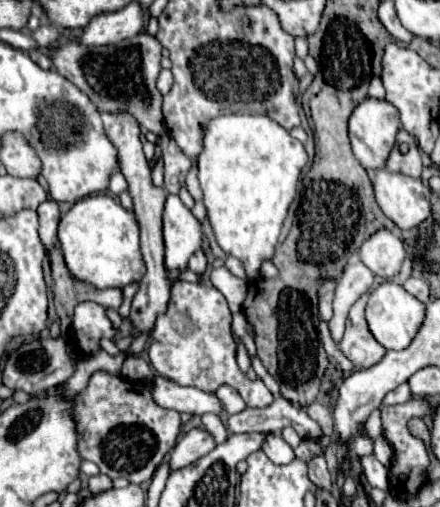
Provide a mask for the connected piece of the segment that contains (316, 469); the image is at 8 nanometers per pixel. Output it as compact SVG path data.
M324 454L314 456L314 458L308 462L308 478L310 478L310 482L314 482L318 488L330 490L330 472L328 472L328 468L326 468L326 458L324 458Z

